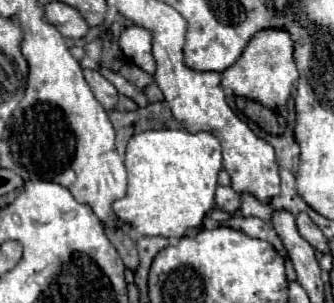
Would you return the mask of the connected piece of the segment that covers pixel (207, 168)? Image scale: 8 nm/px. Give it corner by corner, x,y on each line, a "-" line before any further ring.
149,130
135,134
127,144
125,154
127,166
127,194
113,204
115,214
125,220
135,232
143,236
165,236
181,238
189,228
199,228
205,214
215,204
217,174
221,170
221,144
209,132
187,132
187,130

